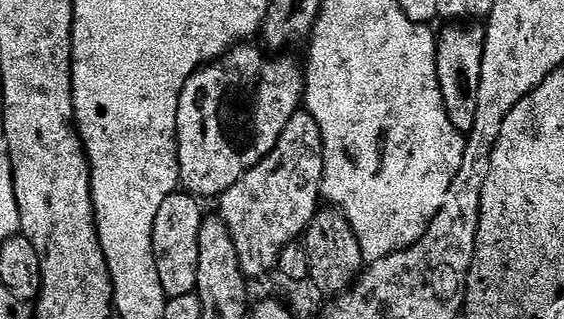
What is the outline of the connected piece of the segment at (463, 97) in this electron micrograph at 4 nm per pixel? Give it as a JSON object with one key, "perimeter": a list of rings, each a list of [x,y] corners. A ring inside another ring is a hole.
{"perimeter":[[[470,21],[465,25],[446,25],[437,36],[438,56],[436,69],[440,89],[444,97],[444,105],[448,109],[448,117],[452,125],[463,133],[472,129],[472,121],[476,121],[476,99],[480,93],[480,77],[484,61],[484,45],[486,44],[486,28],[477,22]]]}

